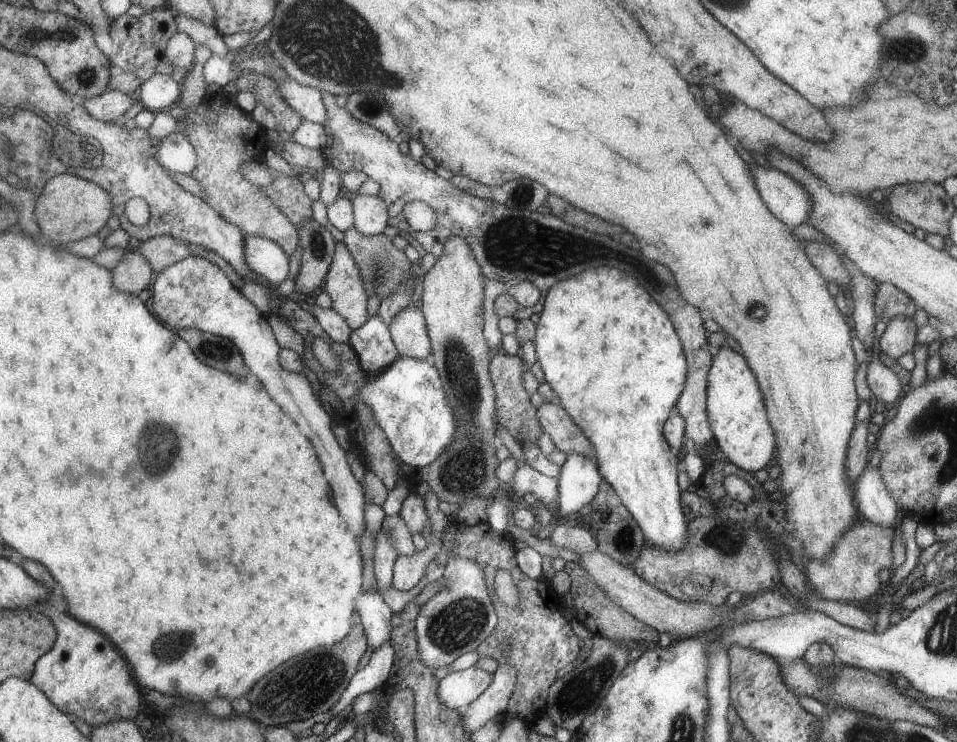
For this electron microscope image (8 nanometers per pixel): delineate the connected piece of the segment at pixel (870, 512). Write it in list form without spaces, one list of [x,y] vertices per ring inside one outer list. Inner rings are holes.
[[[869,462],[855,482],[855,502],[860,517],[883,527],[891,527],[895,523],[897,502],[883,481],[879,464],[875,467]]]

